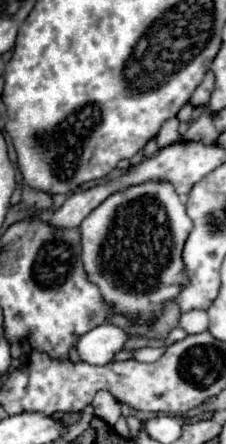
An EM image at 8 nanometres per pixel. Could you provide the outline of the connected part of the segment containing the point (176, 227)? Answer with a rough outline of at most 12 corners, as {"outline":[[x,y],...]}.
{"outline":[[170,182],[80,224],[112,312],[148,326],[188,286],[192,220]]}

